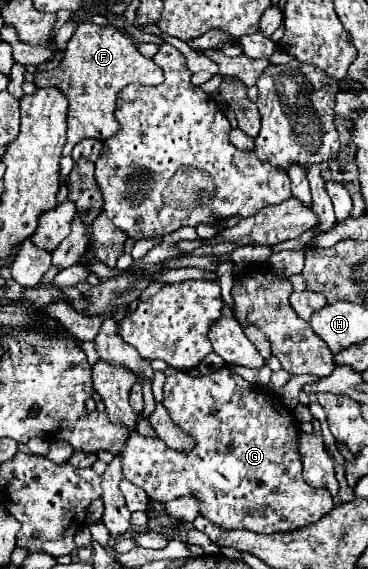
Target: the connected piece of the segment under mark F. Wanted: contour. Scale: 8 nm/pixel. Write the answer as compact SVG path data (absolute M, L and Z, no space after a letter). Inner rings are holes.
M81 22L67 44L65 58L53 70L37 70L35 86L37 88L59 88L69 100L67 116L67 144L63 156L71 156L71 150L77 142L85 138L105 140L111 134L117 134L115 120L115 100L121 88L131 82L141 82L147 86L157 86L163 82L161 68L155 66L151 58L145 58L133 44L131 36L117 30L115 26L97 26L91 22Z

